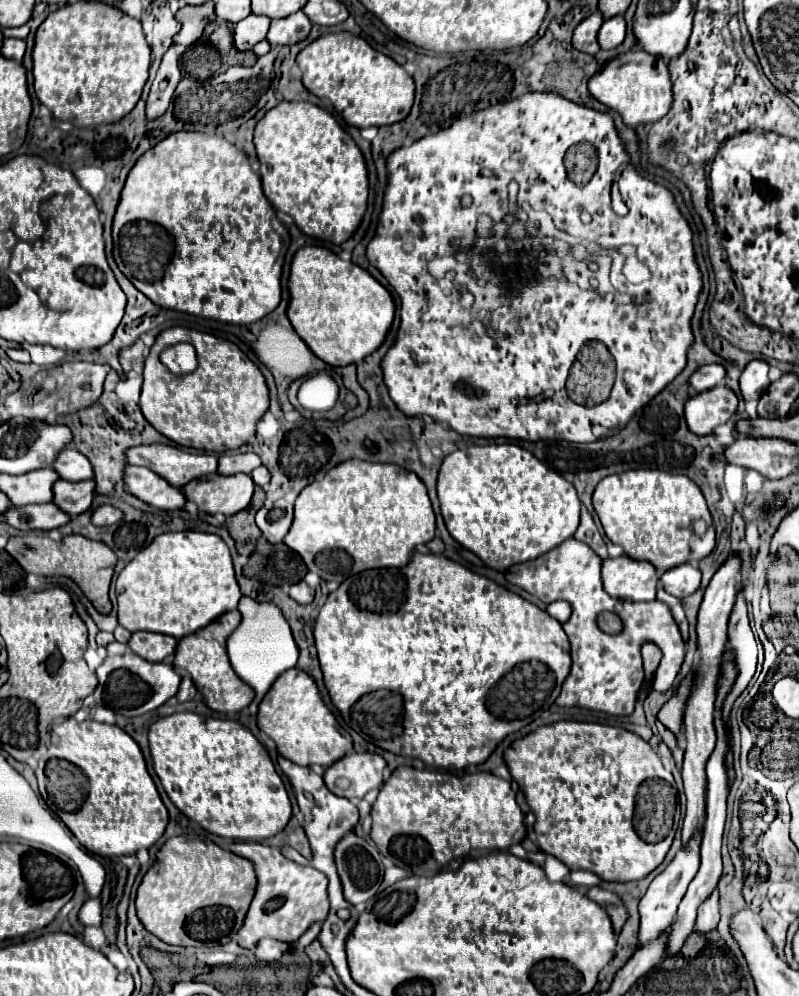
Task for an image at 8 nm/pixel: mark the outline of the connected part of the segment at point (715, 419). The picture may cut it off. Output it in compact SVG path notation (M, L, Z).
M716 386L696 396L690 396L684 406L684 418L690 432L706 436L716 426L724 424L738 408L738 398L728 386Z

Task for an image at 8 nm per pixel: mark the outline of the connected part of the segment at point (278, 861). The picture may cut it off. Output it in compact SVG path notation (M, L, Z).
M232 842L230 850L242 858L252 860L258 876L256 896L246 914L244 926L240 928L240 946L254 948L260 938L276 938L282 942L296 942L312 922L322 922L328 914L326 876L312 866L298 866L296 862L282 856L278 848L262 846L256 842Z

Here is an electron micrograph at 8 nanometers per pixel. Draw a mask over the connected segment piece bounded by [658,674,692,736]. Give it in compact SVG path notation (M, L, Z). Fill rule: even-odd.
M692 674L686 678L686 682L682 682L680 690L664 704L664 708L658 712L658 720L670 728L674 734L680 736L680 728L682 728L682 712L684 712L684 704L686 704L686 698L690 694L690 688L692 688Z

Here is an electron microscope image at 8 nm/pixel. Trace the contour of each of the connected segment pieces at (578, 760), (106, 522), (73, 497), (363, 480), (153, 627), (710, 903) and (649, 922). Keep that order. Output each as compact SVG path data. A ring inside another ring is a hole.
M564 720L564 722L554 722L548 726L542 726L534 732L530 732L528 736L514 740L512 746L504 752L504 760L506 766L512 774L512 778L518 782L518 786L526 792L528 804L532 806L532 812L536 816L536 824L534 824L534 832L536 832L536 840L540 844L540 848L546 854L556 856L558 860L562 860L570 870L590 870L594 874L598 874L602 880L610 880L610 882L630 882L630 880L640 880L644 876L648 876L666 856L674 834L678 830L678 820L676 820L676 810L678 810L678 790L674 790L674 778L670 772L666 772L666 768L662 766L658 754L652 750L652 746L636 736L634 732L628 732L624 728L616 728L616 726L606 726L606 724L592 724L592 722L574 722L574 720Z
M98 506L98 508L94 508L90 520L92 520L94 526L110 526L110 524L118 522L120 518L122 518L122 512L118 508L114 508L114 506Z
M58 480L52 486L52 494L54 494L52 502L58 508L64 508L64 512L76 516L90 508L94 496L94 480L84 480L84 482Z
M346 460L346 462L340 462L338 466L334 466L322 480L318 482L312 482L308 484L300 496L296 498L296 506L294 506L294 522L292 522L292 528L290 532L286 534L284 538L284 544L290 546L294 552L298 552L302 556L302 560L306 562L308 570L310 572L316 572L320 578L324 578L326 582L334 582L334 584L340 584L344 582L348 576L352 574L358 574L358 572L364 572L364 570L370 570L370 568L400 568L404 564L408 564L410 560L410 554L414 550L414 546L418 544L426 544L430 542L434 536L436 536L436 516L434 516L434 510L432 510L432 502L428 498L428 492L426 492L426 486L424 482L410 470L404 470L396 464L380 464L380 462L364 462L364 460Z
M168 532L156 536L120 572L116 580L118 622L130 632L160 632L176 640L208 626L214 618L238 606L240 586L236 582L232 556L224 540L206 532Z
M716 888L716 892L712 892L712 896L708 896L708 900L704 900L704 904L700 904L696 926L700 932L708 932L708 930L716 928L718 918L720 918L720 914L718 914L718 888Z
M692 840L692 844L688 844L688 848L682 846L676 852L676 856L672 858L672 862L650 882L644 898L640 900L640 936L638 936L640 942L638 942L638 946L660 936L660 932L672 924L676 908L678 908L690 880L694 878L694 874L698 870L698 864L700 864L700 840Z

